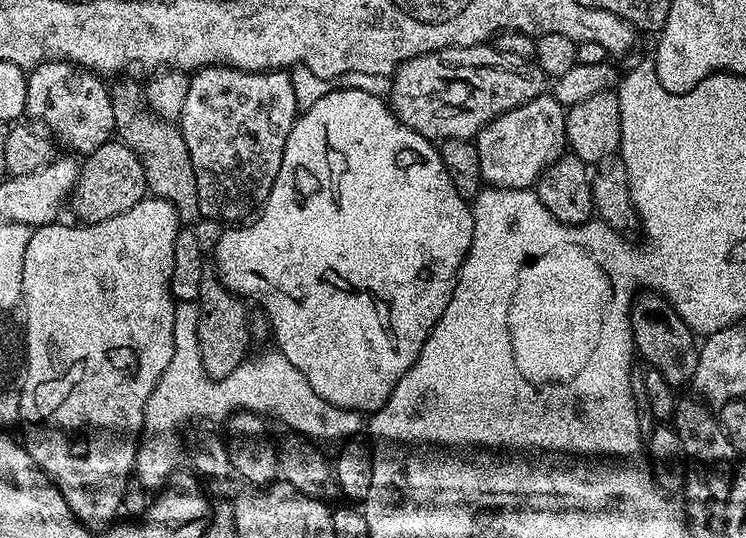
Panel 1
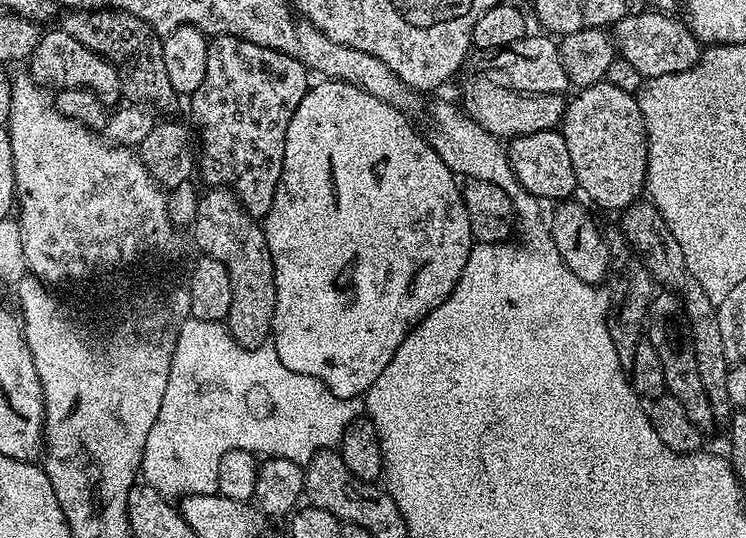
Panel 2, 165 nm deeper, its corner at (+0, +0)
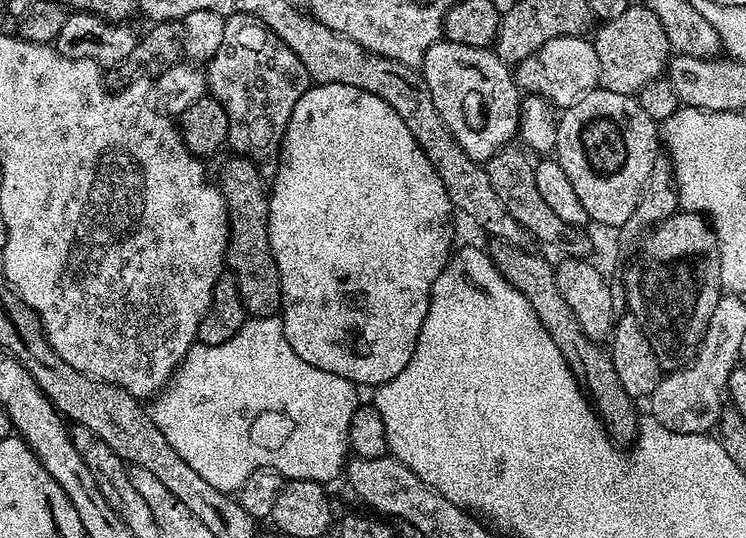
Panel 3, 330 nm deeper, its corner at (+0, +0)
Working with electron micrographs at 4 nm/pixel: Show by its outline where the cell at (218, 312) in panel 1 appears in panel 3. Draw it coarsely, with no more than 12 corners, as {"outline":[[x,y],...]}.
{"outline":[[229,155],[226,268],[245,313],[275,316],[282,286],[270,250],[269,185]]}

